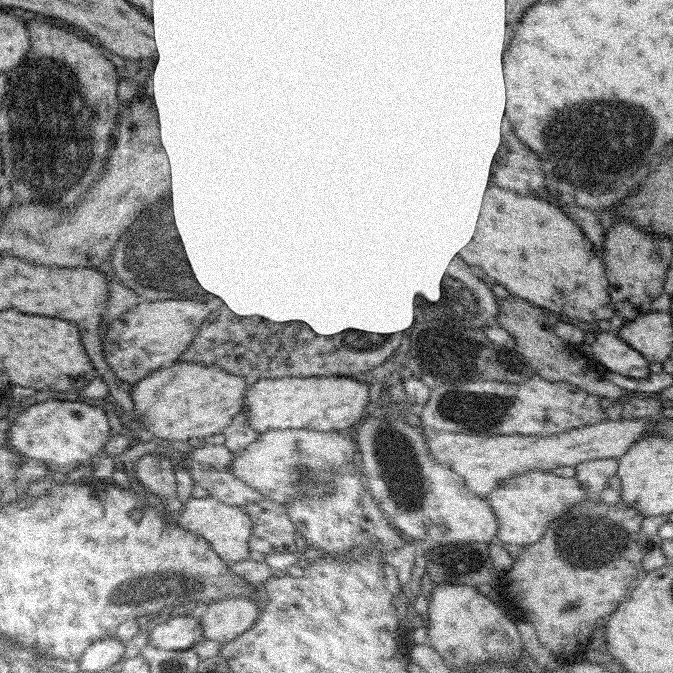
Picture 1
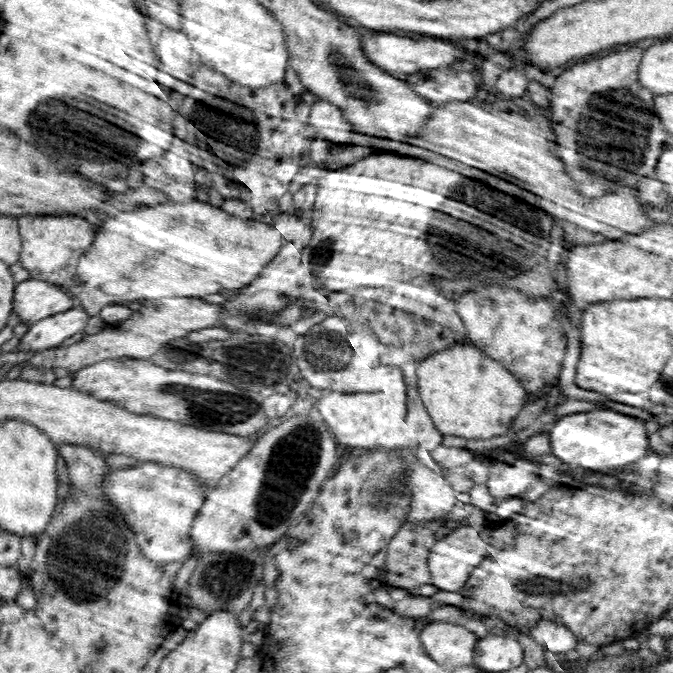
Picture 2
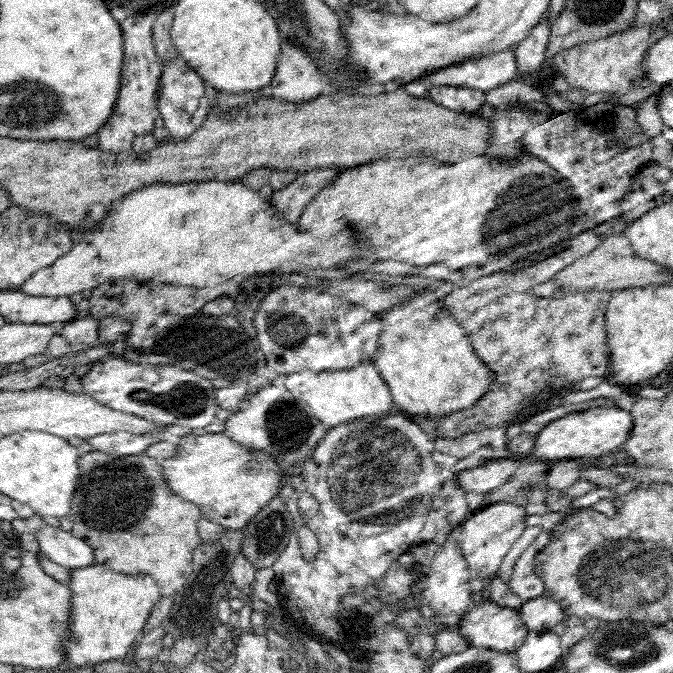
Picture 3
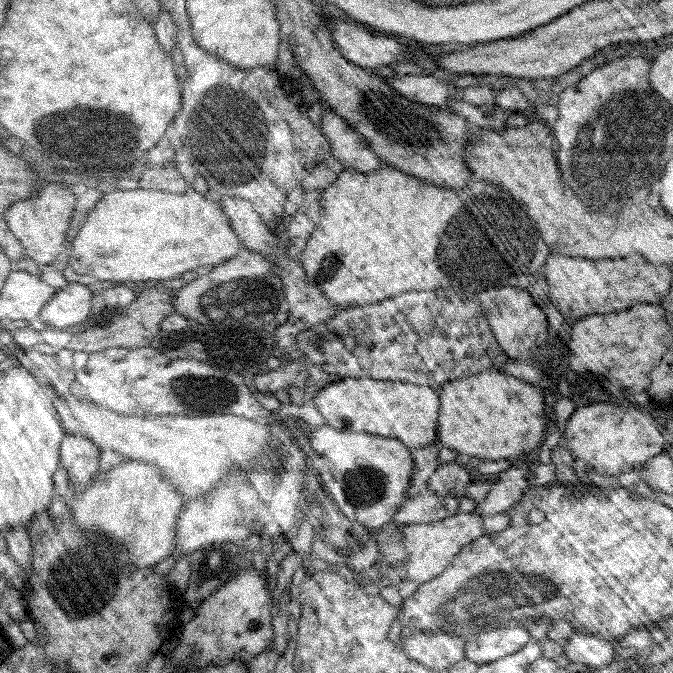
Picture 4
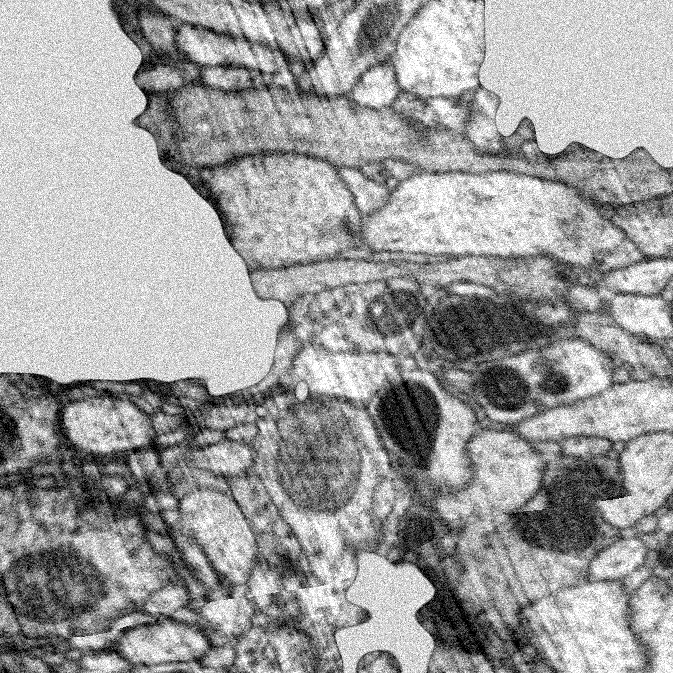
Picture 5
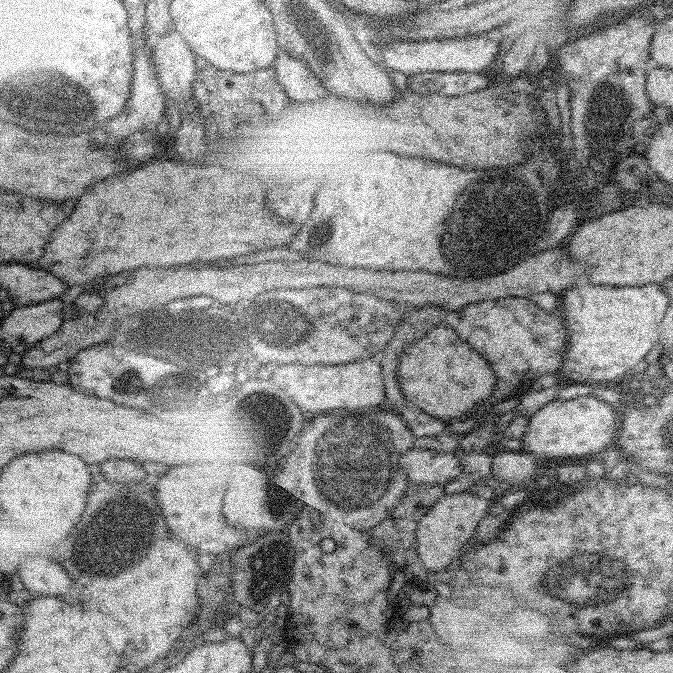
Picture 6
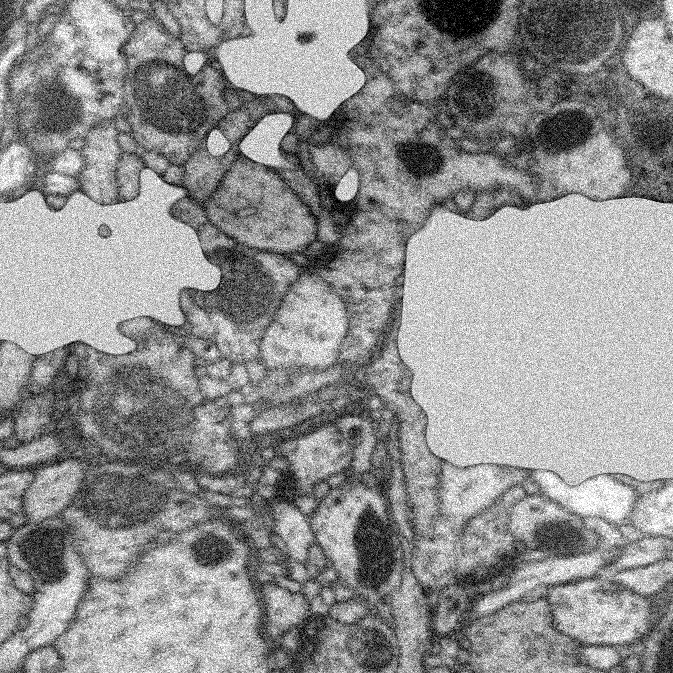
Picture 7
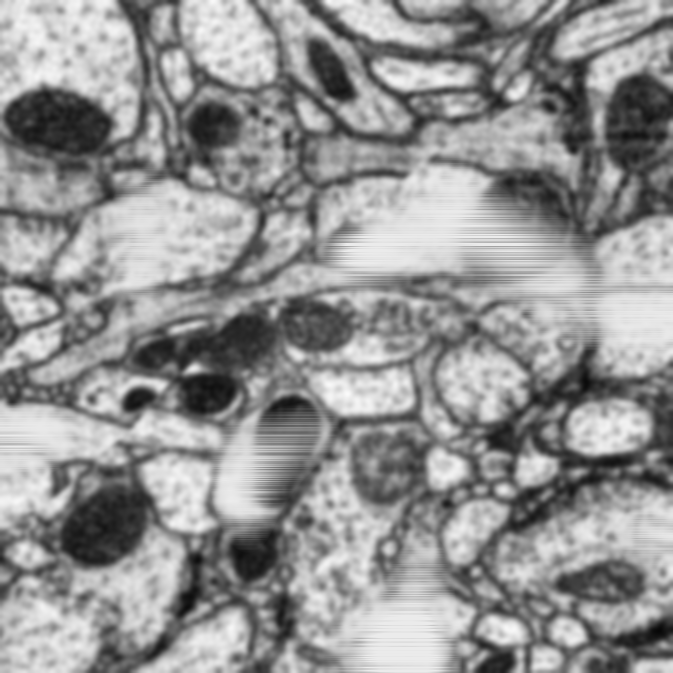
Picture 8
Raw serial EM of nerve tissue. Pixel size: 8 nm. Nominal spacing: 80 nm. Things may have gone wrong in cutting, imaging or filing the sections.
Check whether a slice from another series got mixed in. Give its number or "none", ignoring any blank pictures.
7

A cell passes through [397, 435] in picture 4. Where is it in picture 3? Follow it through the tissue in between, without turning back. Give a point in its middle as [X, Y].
[333, 396]

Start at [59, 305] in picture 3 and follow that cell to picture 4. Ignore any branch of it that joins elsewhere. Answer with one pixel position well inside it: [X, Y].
[25, 295]

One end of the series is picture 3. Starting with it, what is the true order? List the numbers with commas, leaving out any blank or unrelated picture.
3, 5, 6, 8, 2, 1, 4

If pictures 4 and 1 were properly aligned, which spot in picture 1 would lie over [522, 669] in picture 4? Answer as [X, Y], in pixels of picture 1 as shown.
[151, 668]

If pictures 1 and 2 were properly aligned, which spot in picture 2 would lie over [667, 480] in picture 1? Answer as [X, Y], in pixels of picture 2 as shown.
[3, 474]

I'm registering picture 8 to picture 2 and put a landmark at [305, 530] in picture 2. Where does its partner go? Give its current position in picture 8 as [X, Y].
[310, 508]

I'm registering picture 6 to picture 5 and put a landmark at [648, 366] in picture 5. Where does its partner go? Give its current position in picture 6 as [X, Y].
[35, 368]

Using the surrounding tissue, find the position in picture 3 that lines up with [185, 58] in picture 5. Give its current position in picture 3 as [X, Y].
[501, 88]

